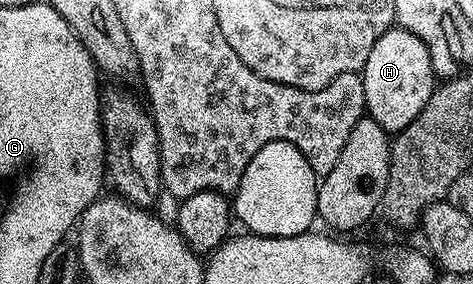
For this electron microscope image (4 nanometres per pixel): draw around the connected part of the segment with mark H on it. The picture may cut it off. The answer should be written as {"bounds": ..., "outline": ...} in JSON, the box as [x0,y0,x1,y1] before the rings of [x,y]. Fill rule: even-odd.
{"bounds":[361,27,435,135],"outline":[[[394,27],[371,47],[367,63],[361,73],[365,88],[365,107],[368,116],[379,123],[386,133],[396,135],[408,127],[411,119],[423,111],[427,99],[431,99],[435,88],[435,74],[431,67],[431,55],[427,47],[411,31]]]}

